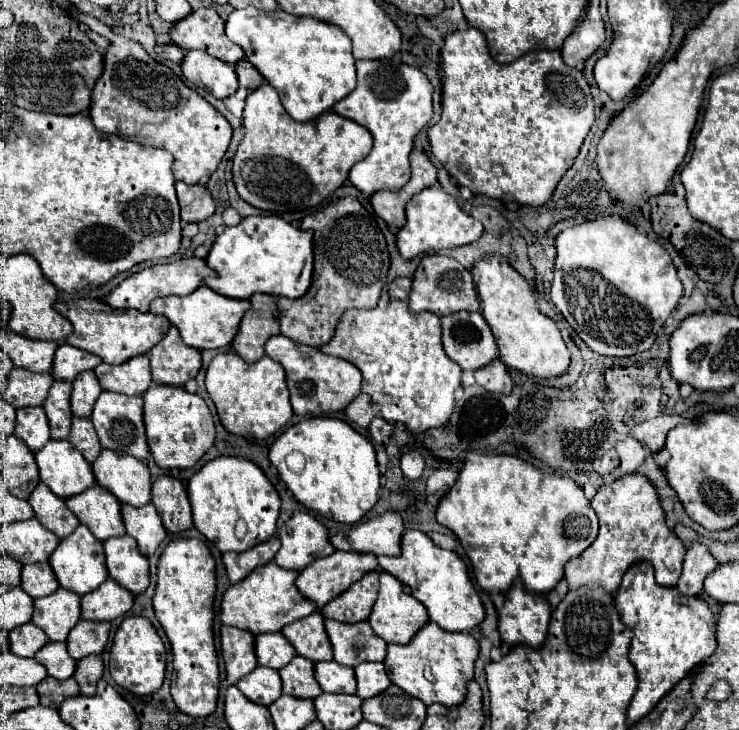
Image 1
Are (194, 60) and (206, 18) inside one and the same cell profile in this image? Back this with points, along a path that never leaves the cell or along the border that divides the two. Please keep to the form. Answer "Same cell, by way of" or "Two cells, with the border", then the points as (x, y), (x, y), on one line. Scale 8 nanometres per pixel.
Two cells, with the border (186, 52), (192, 50), (205, 51), (205, 53), (217, 57), (221, 61), (234, 65)

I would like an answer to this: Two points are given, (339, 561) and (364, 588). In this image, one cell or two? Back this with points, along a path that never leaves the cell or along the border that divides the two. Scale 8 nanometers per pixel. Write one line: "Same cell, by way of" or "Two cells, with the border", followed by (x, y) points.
Two cells, with the border (322, 612), (323, 607), (329, 601), (333, 601), (335, 597), (344, 593), (355, 581), (359, 581), (365, 573), (379, 570)

